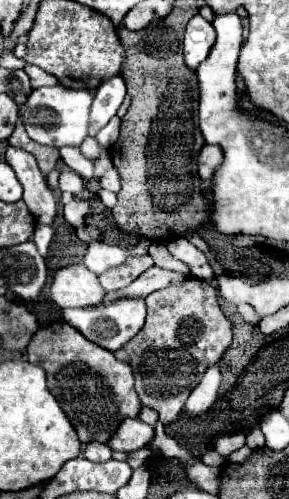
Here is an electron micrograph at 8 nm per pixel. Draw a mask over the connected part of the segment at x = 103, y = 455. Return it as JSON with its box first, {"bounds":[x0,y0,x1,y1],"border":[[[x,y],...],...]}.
{"bounds":[84,443,112,461],"border":[[[88,443],[84,449],[84,457],[90,461],[108,461],[112,457],[112,449],[106,443]]]}

